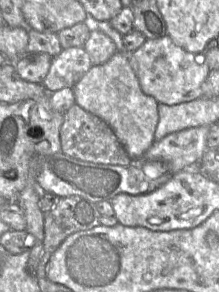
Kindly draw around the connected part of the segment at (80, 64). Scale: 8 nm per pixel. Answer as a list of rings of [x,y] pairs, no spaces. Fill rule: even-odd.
[[[83,47],[62,49],[58,55],[52,57],[50,69],[42,85],[48,93],[73,88],[91,67],[92,62]]]

